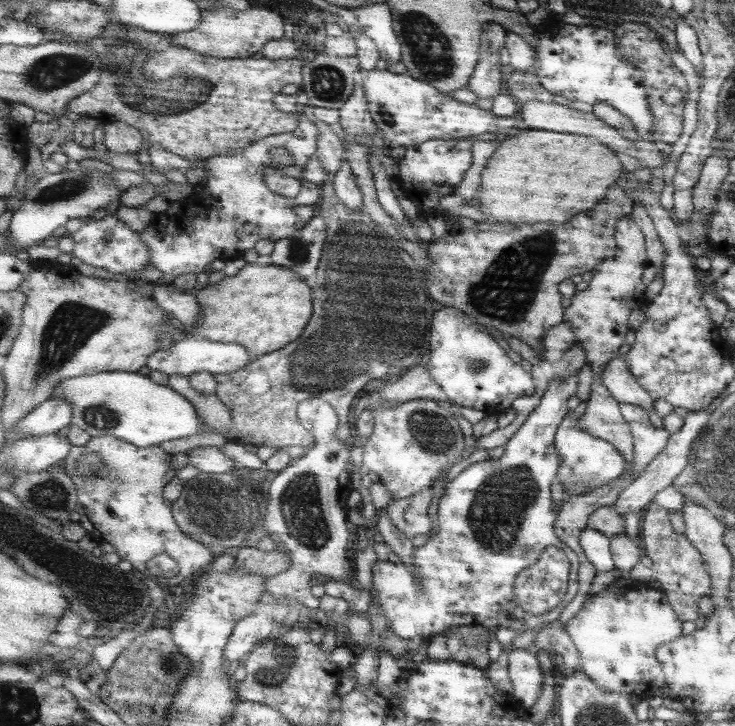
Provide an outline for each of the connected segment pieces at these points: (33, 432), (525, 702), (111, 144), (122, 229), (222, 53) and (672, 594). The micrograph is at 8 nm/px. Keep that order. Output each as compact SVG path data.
M61 398L43 402L18 424L22 438L55 434L73 420L73 406Z
M511 649L507 653L507 676L511 682L510 697L522 707L530 707L539 696L542 671L535 654L527 649Z
M114 121L105 124L103 144L108 148L110 155L130 154L135 156L139 149L145 147L145 140L137 127L129 123Z
M101 213L84 221L80 229L72 235L72 238L74 246L71 253L89 266L103 268L103 270L115 274L125 274L126 272L145 270L150 264L151 247L141 238L139 232L131 230L127 224L117 218L117 215Z
M251 6L246 10L228 7L209 7L202 11L200 25L185 34L175 34L173 42L177 46L194 50L199 54L218 59L244 59L261 52L269 41L285 36L285 23L288 21L280 10L262 9Z
M649 503L641 520L639 537L643 552L651 560L651 566L647 567L651 572L649 576L659 582L660 590L663 590L677 619L681 620L681 623L692 622L699 617L697 599L709 594L709 577L701 555L687 542L683 534L673 531L667 515L667 510Z

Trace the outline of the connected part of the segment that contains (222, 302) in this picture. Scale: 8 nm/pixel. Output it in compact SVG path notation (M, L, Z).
M264 261L246 264L236 275L225 277L217 284L206 284L197 297L202 316L193 336L243 346L255 358L281 350L297 340L313 314L311 286L297 278L293 270Z

